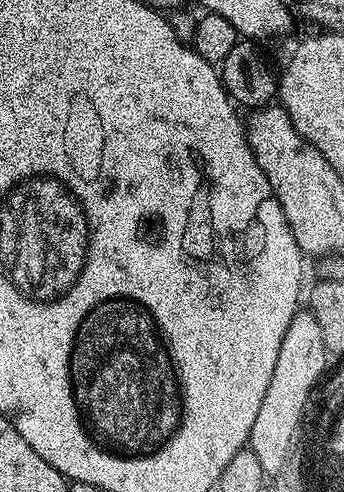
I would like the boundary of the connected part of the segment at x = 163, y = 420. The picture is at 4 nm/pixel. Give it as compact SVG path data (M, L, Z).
M112 297L100 303L80 323L70 352L70 382L78 412L95 441L107 450L128 457L154 453L178 429L182 419L180 382L174 363L154 323L154 316L137 301Z

